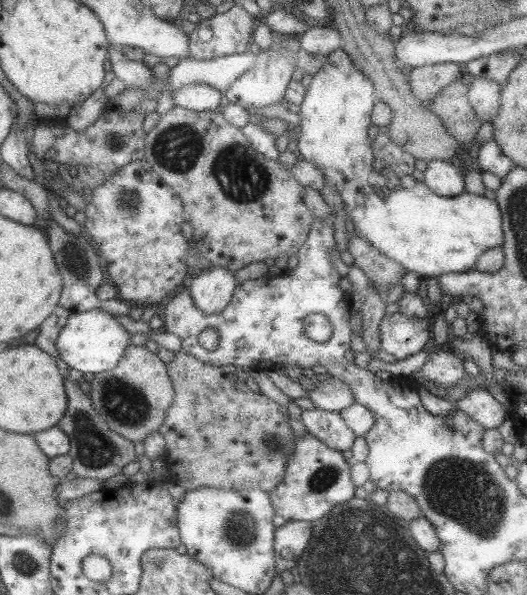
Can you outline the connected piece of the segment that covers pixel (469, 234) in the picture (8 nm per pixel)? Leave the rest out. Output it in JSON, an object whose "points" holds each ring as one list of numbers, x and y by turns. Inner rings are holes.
{"points":[[344,49,331,52,322,70,312,77,302,104,299,104,301,122,298,128,301,132,297,153,304,156,305,162,312,162,319,168,328,186,334,186,339,192,355,232,369,240,382,254,401,264,407,272,416,272,420,277,438,277,472,270,481,252,503,243,503,220,499,204,484,195,475,195,466,190,458,196,438,196,424,181,417,180,411,174,402,175,401,188,391,187,388,195,382,194,377,186,370,185,368,178,377,169,377,161,368,130,372,124,371,112,378,100,374,83,355,67,349,54]]}

